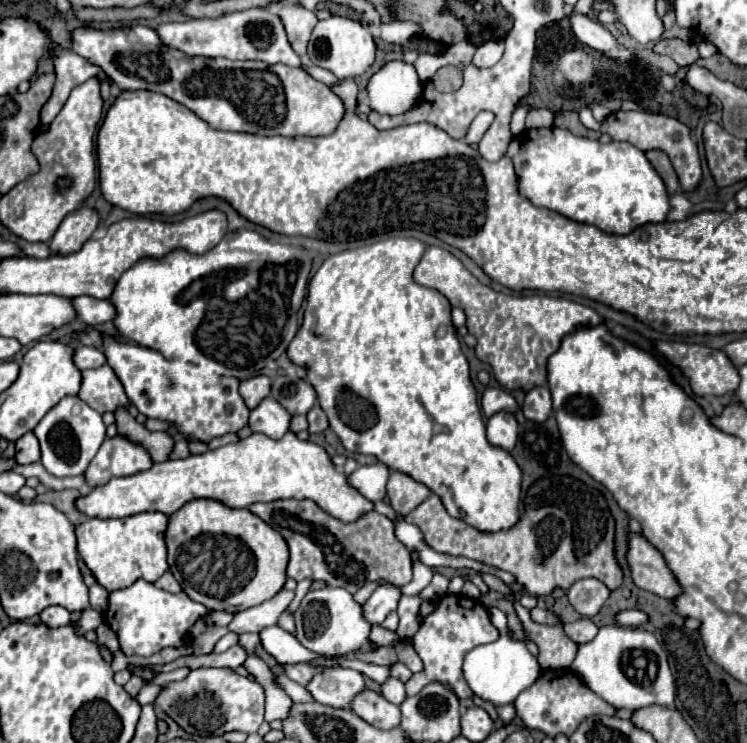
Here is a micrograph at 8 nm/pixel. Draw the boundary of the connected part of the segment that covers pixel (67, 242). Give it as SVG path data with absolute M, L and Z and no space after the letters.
M81 206L77 212L69 214L61 222L59 230L55 232L55 236L49 242L51 252L57 256L69 256L69 254L79 252L83 248L83 244L91 238L97 224L99 224L97 212Z

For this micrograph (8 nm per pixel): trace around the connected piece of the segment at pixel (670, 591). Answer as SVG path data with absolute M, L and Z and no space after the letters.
M627 532L627 544L627 564L631 570L631 578L639 588L649 590L667 600L681 594L673 572L665 564L665 558L655 546L645 540L643 534Z

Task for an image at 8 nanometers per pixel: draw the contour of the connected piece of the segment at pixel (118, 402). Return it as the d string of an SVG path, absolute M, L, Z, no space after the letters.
M109 364L83 370L81 374L83 374L83 382L77 396L93 410L105 414L105 412L115 412L121 406L129 408L125 390Z

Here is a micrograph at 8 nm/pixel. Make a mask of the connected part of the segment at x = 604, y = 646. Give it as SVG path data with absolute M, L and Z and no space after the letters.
M603 626L589 644L579 646L571 668L597 696L615 708L633 710L649 704L675 704L675 682L667 654L657 638L643 628Z

